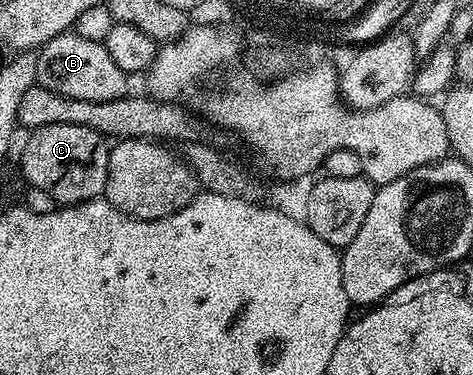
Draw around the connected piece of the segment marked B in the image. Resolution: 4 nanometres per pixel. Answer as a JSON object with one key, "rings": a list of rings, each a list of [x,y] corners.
{"rings":[[[65,32],[54,36],[39,47],[36,54],[36,81],[55,94],[69,94],[78,100],[105,102],[125,97],[129,93],[129,75],[114,64],[102,42],[86,40],[81,34]]]}

